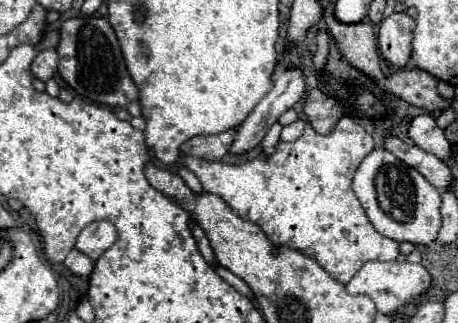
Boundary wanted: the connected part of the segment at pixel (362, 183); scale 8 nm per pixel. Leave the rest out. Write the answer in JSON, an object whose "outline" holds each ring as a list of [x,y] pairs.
{"outline":[[[373,149],[361,161],[353,177],[353,191],[381,235],[415,245],[429,245],[437,239],[441,229],[441,193],[417,169],[405,165],[387,149]]]}

